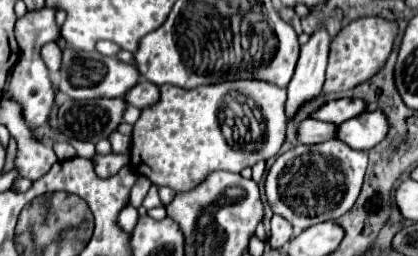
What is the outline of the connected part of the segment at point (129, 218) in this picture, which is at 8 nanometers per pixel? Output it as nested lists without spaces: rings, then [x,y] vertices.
[[[127,204],[117,216],[117,224],[123,232],[131,232],[135,228],[135,222],[137,222],[137,210],[131,204]]]

